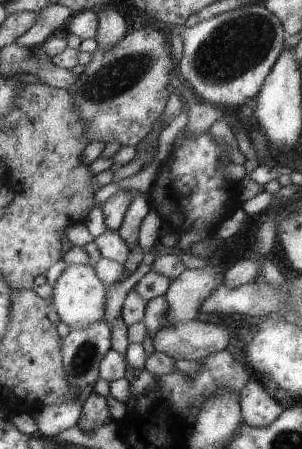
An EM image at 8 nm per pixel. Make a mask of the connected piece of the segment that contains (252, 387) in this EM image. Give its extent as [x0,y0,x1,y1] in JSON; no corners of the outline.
[239,379,282,427]

